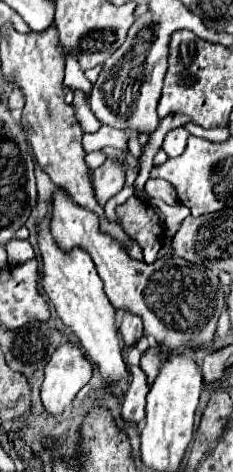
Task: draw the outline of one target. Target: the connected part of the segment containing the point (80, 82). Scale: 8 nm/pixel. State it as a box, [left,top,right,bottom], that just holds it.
[64,53,92,95]

